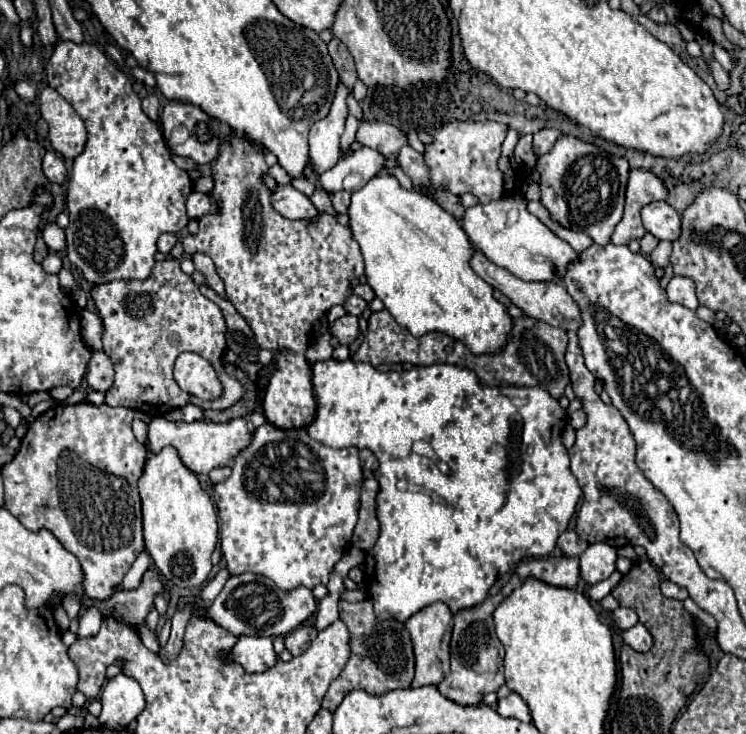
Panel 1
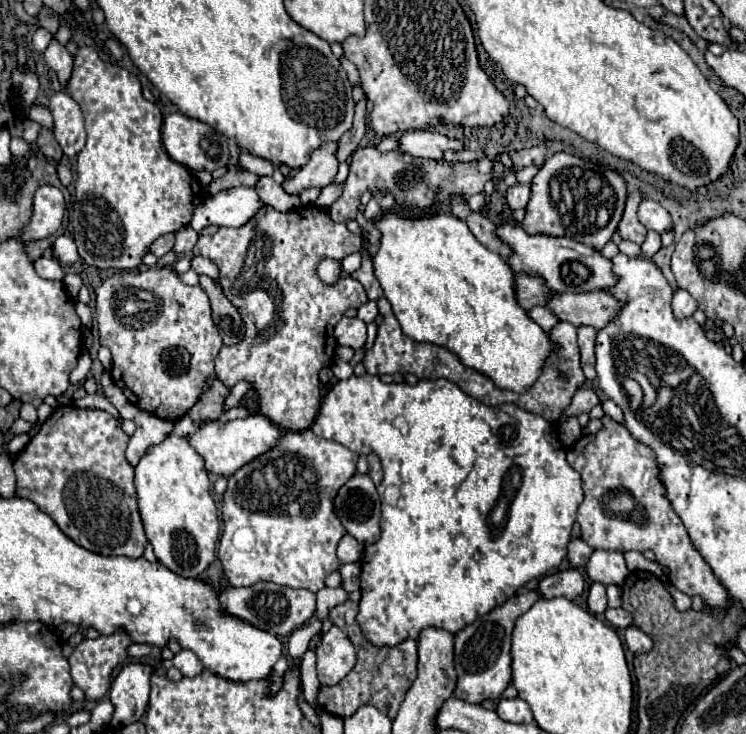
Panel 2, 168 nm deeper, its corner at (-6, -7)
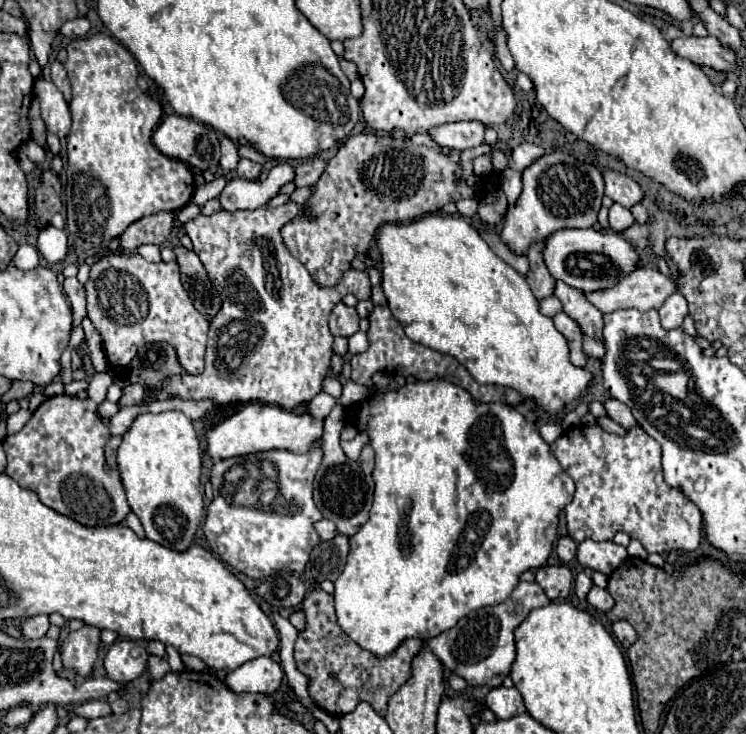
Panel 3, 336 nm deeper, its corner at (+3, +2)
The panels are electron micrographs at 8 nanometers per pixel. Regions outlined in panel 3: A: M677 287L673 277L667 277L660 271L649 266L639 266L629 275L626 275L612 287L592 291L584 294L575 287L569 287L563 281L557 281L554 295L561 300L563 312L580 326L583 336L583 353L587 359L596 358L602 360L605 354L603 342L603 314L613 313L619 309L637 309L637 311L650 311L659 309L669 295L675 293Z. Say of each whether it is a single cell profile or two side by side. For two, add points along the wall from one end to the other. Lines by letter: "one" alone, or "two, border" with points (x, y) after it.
A: two, border (585, 294), (585, 298), (602, 314)

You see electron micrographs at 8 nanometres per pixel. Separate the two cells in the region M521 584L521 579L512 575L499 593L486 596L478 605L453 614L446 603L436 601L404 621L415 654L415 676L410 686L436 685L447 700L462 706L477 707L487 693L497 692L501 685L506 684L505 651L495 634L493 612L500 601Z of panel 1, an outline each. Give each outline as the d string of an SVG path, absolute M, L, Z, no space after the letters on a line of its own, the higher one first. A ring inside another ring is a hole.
M512 575L508 583L496 595L488 595L478 605L461 609L454 614L454 625L450 641L450 672L443 678L437 689L447 700L455 704L477 707L487 693L497 692L506 684L504 675L505 651L495 634L493 612L496 606L508 597L516 586L522 584L519 577Z
M436 601L404 621L410 634L415 654L415 676L411 687L419 688L426 685L437 685L450 672L450 641L454 625L454 614L446 603Z

